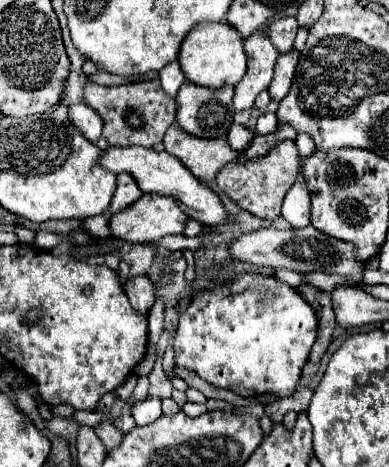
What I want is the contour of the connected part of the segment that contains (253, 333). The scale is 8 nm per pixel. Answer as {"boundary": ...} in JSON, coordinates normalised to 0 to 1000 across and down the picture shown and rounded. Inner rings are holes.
{"boundary":[[[663,578],[663,582],[627,582],[627,587],[612,587],[602,600],[586,600],[586,604],[540,604],[524,621],[504,625],[494,647],[483,651],[483,660],[473,664],[473,672],[463,677],[463,694],[458,694],[458,715],[452,715],[452,732],[447,732],[447,767],[452,767],[452,784],[473,784],[473,788],[488,788],[499,797],[509,797],[530,818],[540,818],[545,827],[560,827],[560,831],[586,831],[596,835],[602,844],[617,844],[627,852],[648,852],[648,848],[668,848],[668,844],[715,844],[720,852],[740,852],[756,844],[761,827],[766,827],[766,814],[771,814],[771,801],[776,801],[776,788],[781,779],[792,775],[792,762],[797,762],[797,749],[802,749],[802,737],[817,719],[817,677],[807,668],[807,660],[797,660],[797,651],[787,651],[787,642],[776,642],[776,630],[740,612],[735,604],[715,600],[704,591],[704,578]]]}

